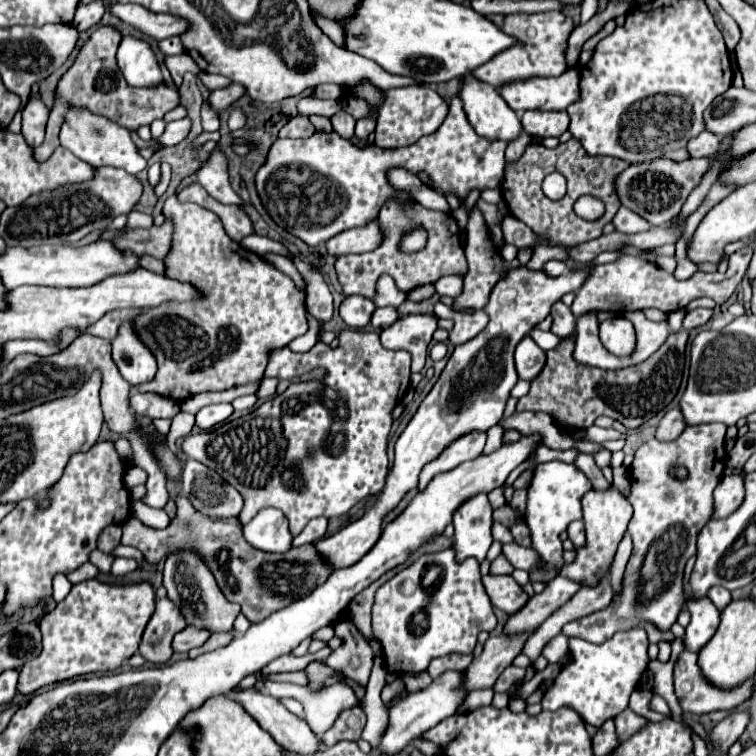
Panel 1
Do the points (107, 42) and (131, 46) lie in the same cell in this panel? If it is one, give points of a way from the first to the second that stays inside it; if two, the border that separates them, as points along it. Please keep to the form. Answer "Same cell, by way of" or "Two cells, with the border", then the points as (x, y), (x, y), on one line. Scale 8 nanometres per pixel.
Two cells, with the border (121, 37), (121, 43), (117, 50), (117, 64), (129, 86), (146, 88), (159, 86), (163, 82)

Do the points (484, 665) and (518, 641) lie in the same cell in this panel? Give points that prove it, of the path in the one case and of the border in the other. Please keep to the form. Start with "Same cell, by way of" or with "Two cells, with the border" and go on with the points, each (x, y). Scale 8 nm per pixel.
Same cell, by way of (502, 656)

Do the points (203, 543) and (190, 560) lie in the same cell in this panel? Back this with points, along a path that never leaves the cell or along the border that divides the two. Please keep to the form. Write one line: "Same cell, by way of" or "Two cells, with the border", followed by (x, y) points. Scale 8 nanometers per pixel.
Two cells, with the border (165, 558), (171, 552), (181, 548), (196, 550), (200, 553), (201, 558), (205, 559), (222, 593), (230, 601), (239, 603), (241, 612)

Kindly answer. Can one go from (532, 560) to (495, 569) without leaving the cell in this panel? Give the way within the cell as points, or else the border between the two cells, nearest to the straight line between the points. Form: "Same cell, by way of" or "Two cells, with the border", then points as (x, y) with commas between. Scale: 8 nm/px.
Two cells, with the border (501, 554), (512, 564), (512, 567), (514, 567), (515, 570)

